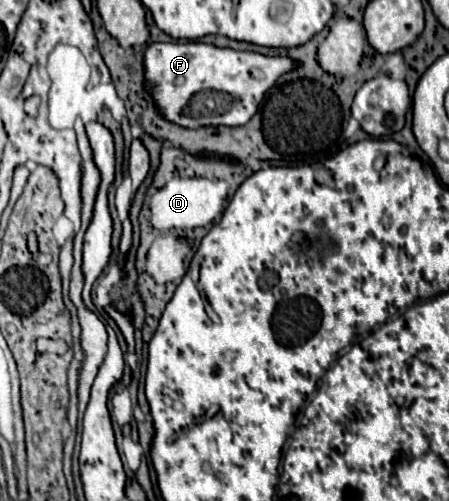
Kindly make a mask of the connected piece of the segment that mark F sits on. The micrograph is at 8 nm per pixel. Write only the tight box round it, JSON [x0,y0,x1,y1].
[144,42,300,128]

